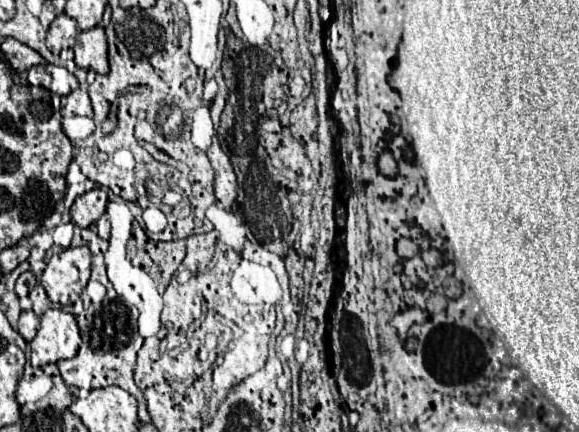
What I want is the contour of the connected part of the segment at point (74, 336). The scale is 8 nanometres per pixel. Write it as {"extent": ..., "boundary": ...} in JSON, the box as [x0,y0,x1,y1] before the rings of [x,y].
{"extent":[30,309,80,367],"boundary":[[[48,309],[42,315],[42,325],[38,335],[30,341],[32,365],[40,367],[44,363],[58,363],[60,359],[72,359],[80,347],[78,323],[70,313],[60,309]]]}

